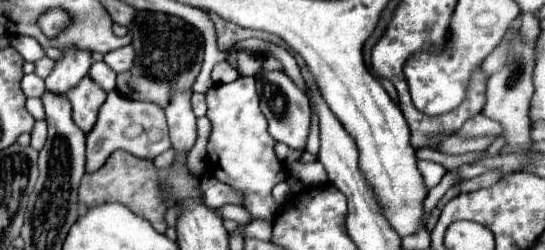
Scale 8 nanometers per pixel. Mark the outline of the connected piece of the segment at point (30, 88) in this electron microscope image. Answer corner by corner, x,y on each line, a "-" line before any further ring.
35,73
23,77
23,93
27,97
41,97
45,93
45,81

